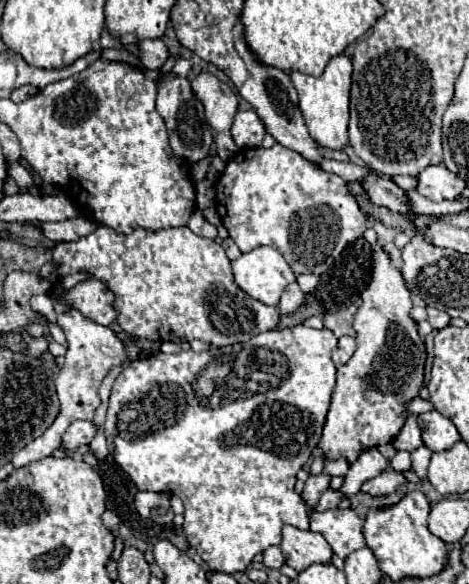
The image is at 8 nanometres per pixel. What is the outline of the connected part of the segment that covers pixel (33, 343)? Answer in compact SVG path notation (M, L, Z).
M24 332L22 338L28 342L28 350L26 350L26 354L30 354L30 356L36 356L36 358L38 358L42 352L48 350L48 342L46 342L44 336L42 336L42 338L32 338L32 336L28 336L28 334Z

